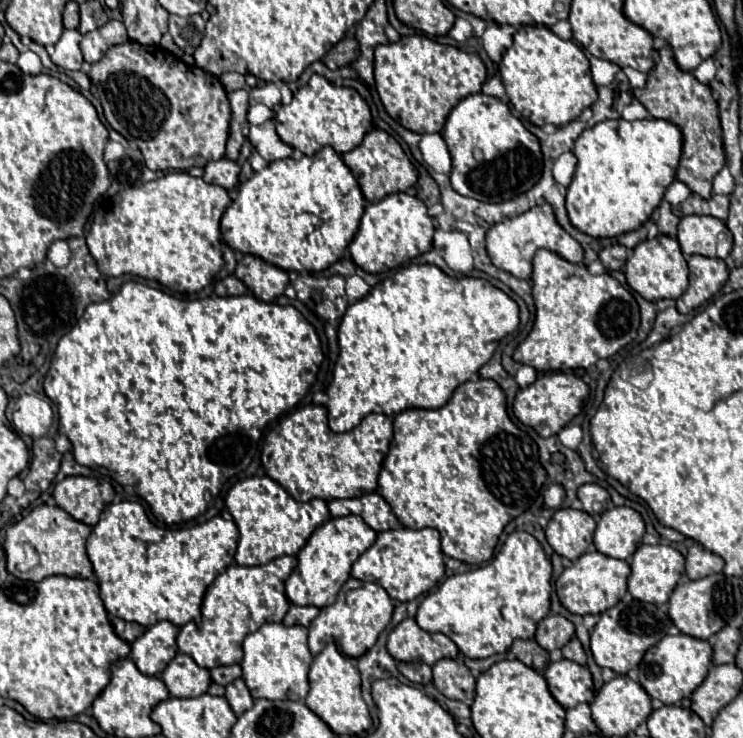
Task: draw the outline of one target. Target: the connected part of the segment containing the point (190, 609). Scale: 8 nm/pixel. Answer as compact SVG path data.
M120 501L106 507L98 525L94 525L86 549L94 567L94 575L100 585L100 597L110 615L120 617L124 621L134 621L144 627L150 627L158 621L170 621L176 627L182 627L190 621L198 623L202 599L206 587L222 573L226 567L234 563L234 551L238 545L238 527L232 519L214 517L204 525L186 527L186 529L162 529L156 527L144 507L132 501Z

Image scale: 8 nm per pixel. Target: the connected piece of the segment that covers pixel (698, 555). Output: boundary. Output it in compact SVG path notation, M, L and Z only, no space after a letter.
M692 545L686 555L686 575L690 579L700 579L706 575L720 573L724 569L724 559L700 545Z

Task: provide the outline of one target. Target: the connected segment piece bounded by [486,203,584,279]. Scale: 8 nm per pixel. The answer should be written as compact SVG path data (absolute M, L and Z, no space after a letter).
M548 203L538 205L514 219L504 219L492 225L486 233L486 249L498 269L508 271L518 279L528 279L532 275L532 257L538 249L550 249L572 263L582 263L584 259L582 245L558 225L558 221L554 219L554 211Z

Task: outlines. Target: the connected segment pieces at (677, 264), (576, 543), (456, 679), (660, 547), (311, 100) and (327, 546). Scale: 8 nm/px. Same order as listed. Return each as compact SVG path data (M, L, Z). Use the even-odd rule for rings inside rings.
M658 235L638 243L626 261L624 275L628 285L648 301L678 299L688 287L688 263L680 251L678 241L670 239L668 235Z
M558 509L546 527L546 539L552 549L568 559L578 559L592 547L596 521L586 511Z
M440 659L432 669L434 685L444 697L472 705L472 699L476 695L476 679L462 661Z
M664 543L640 545L630 561L630 567L632 567L632 575L628 577L628 591L632 593L632 597L654 605L664 605L684 573L684 555L676 547Z
M312 75L308 85L294 93L290 105L282 105L276 111L276 131L284 143L300 149L304 155L314 155L322 147L330 145L340 155L358 147L372 125L372 113L368 103L352 87L336 87L322 75Z
M360 515L336 517L320 525L298 553L298 567L286 581L288 599L294 605L314 605L320 609L332 605L338 597L340 587L348 581L354 561L374 543L374 539L376 531L366 525Z

